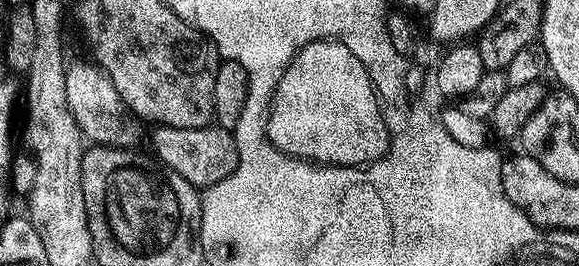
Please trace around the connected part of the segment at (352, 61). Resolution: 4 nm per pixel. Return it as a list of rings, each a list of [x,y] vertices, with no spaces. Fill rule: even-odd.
[[[324,40],[311,42],[295,53],[295,59],[285,68],[285,76],[275,83],[275,95],[271,101],[271,115],[267,125],[267,138],[280,152],[290,158],[302,158],[324,166],[358,166],[378,163],[387,157],[391,148],[391,131],[383,119],[383,108],[375,82],[367,71],[367,65],[343,42]]]

